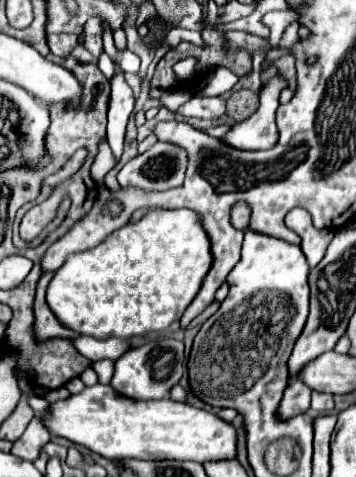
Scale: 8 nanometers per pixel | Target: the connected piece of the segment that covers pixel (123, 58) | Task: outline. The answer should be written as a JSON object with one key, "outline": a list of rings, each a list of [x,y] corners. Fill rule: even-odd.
{"outline":[[[100,18],[100,26],[102,26],[102,34],[104,34],[104,50],[108,52],[108,56],[110,56],[112,60],[116,60],[124,72],[138,74],[140,70],[140,58],[138,58],[136,54],[132,54],[130,50],[118,52],[118,50],[114,48],[114,42],[112,42],[112,28],[110,28],[110,24],[108,24],[106,18]]]}

